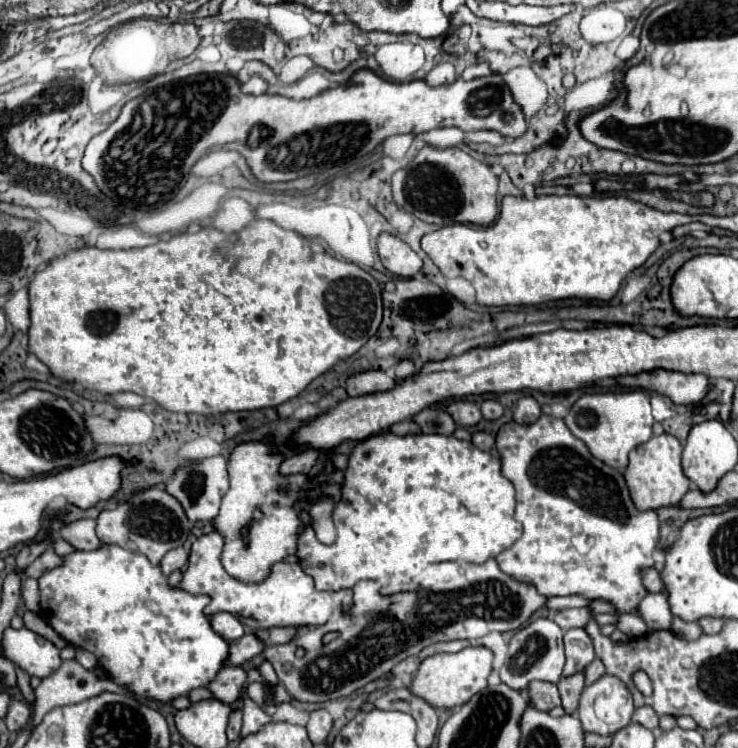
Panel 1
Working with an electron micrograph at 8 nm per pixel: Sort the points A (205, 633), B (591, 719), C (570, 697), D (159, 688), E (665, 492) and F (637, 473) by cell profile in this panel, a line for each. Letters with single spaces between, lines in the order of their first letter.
A D
B
C
E F

